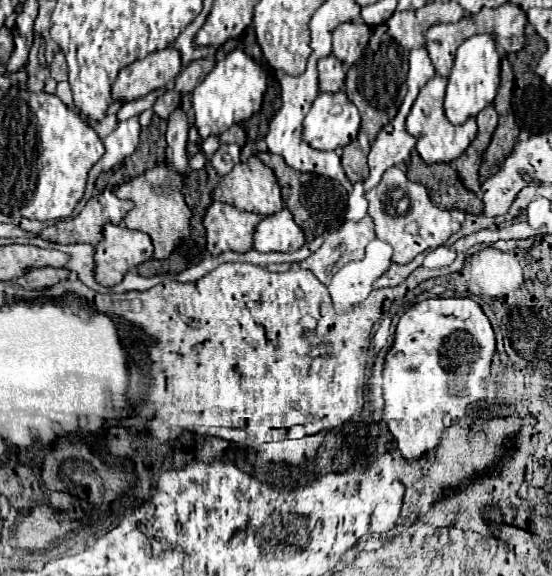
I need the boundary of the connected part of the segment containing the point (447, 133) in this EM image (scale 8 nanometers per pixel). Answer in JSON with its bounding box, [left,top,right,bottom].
[406,76,476,164]

